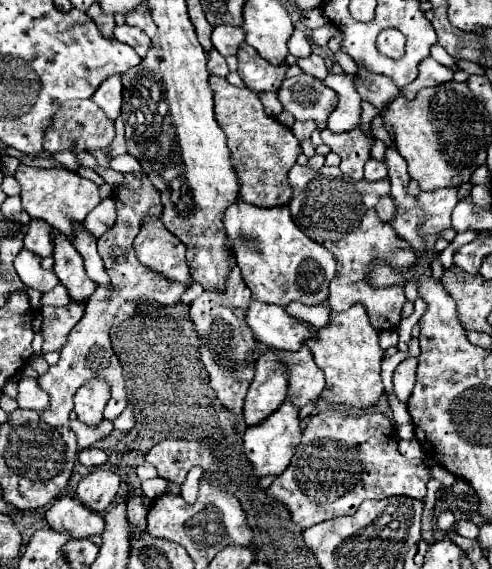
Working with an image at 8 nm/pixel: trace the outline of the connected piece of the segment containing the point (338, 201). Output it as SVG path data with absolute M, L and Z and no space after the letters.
M295 164L289 170L289 186L293 188L289 210L295 224L311 240L331 250L337 260L337 276L331 280L329 294L331 310L345 312L353 304L363 304L375 330L395 330L401 322L401 306L405 302L403 284L379 290L365 280L369 264L375 260L385 260L395 270L407 270L417 264L413 248L409 244L403 244L397 232L391 226L385 226L375 212L375 204L379 202L379 198L389 194L389 180L385 178L379 182L355 182L339 168L323 166L319 170L313 170Z

